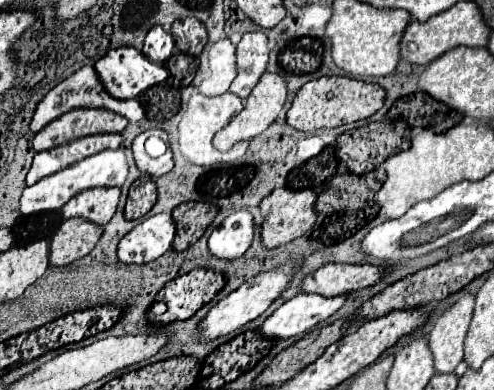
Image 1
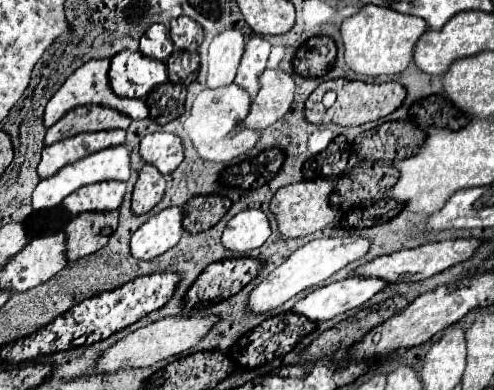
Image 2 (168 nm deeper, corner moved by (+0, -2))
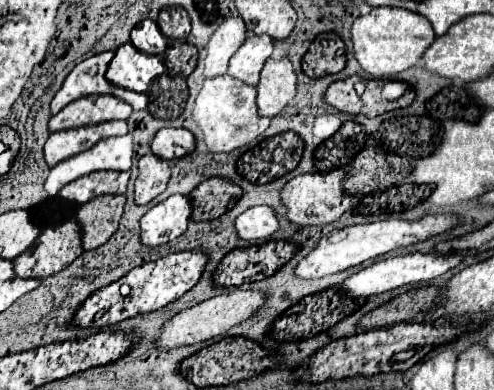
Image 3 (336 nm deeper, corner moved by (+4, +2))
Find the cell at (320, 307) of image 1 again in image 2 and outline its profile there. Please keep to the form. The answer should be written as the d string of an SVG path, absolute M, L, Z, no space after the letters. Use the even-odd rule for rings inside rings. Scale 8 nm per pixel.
M345 278L309 292L291 308L291 312L301 314L311 322L325 322L361 306L381 288L385 288L385 282L377 278Z

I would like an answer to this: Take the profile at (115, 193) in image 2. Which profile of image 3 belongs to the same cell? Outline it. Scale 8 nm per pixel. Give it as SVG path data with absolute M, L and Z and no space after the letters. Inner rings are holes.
M91 172L69 182L59 190L59 196L77 204L85 204L103 194L125 194L129 182L129 172Z

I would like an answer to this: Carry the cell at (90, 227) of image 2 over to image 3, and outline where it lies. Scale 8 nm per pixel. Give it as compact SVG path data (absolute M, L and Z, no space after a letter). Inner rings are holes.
M107 194L89 200L77 212L77 222L83 232L83 248L93 250L105 244L117 230L125 206L125 196Z

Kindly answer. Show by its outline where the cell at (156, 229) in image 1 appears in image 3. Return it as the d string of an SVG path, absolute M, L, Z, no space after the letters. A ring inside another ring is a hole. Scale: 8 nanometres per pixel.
M175 194L153 206L141 218L141 242L147 246L161 246L187 230L191 216L191 200L187 196Z

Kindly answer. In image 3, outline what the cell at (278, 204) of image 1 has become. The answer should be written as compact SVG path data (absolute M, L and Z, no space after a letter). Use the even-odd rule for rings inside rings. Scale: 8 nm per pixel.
M343 168L331 170L327 174L301 174L301 176L295 176L283 188L283 204L287 206L289 220L299 224L299 226L331 224L331 222L339 220L345 210L351 210L355 206L353 198L343 190L343 178L345 178Z

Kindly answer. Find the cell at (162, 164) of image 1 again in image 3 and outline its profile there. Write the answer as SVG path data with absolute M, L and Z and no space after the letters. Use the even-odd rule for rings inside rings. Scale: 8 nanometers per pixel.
M163 128L155 134L151 148L159 158L171 160L171 154L177 154L177 148L183 154L191 154L195 150L195 136L183 128Z

